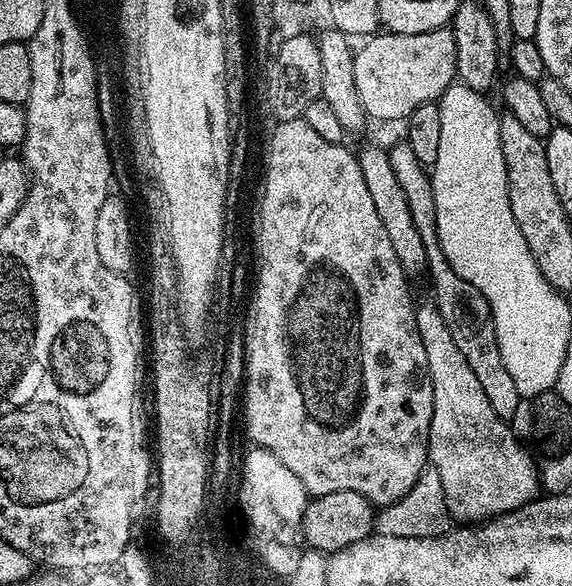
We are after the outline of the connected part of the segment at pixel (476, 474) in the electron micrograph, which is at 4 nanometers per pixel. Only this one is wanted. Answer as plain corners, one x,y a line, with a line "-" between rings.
435,302
420,303
416,308
416,324
422,337
422,346
426,349
428,376
432,382
434,393
434,411
430,417
430,437
428,438
428,458
430,465
438,469
438,478
442,481
442,493
446,497
446,509
453,520
460,525
475,525
498,515
517,511
531,499
541,494
540,472
537,460
520,444
520,439
511,431
509,420
498,417
490,401
486,401
486,392
478,377
474,377
474,369
462,357
458,345
454,345
454,337
450,329
446,329
446,321
442,321
442,313
438,313

